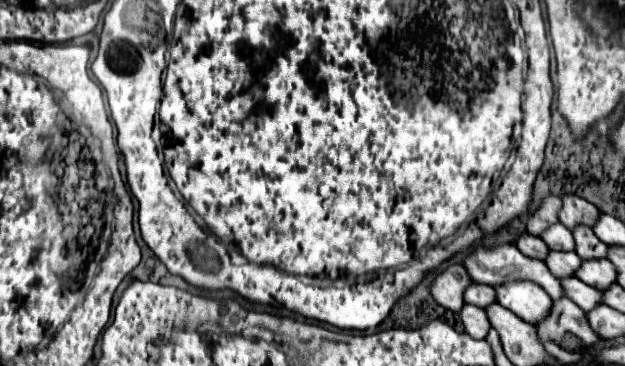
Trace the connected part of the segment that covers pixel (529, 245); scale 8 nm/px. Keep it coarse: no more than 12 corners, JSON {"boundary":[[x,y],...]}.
{"boundary":[[522,234],[516,246],[532,258],[544,260],[548,246],[542,238]]}

